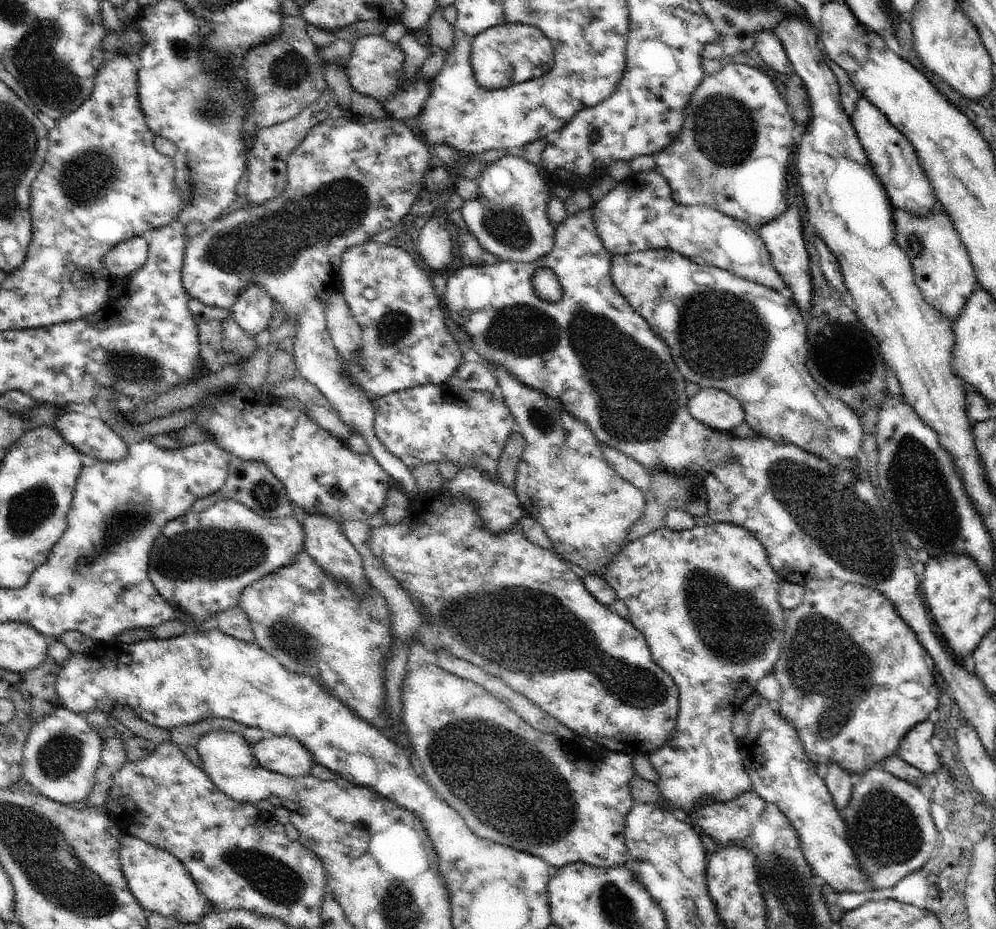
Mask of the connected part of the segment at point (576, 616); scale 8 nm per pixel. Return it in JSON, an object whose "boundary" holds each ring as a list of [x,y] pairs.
{"boundary":[[[441,488],[435,492],[415,495],[411,499],[407,517],[402,522],[396,524],[382,524],[380,528],[370,530],[368,538],[370,552],[384,562],[384,568],[398,580],[400,588],[410,596],[413,604],[424,614],[428,620],[428,626],[422,626],[420,632],[420,644],[425,648],[428,656],[434,650],[448,648],[450,654],[454,654],[460,660],[466,660],[484,672],[488,672],[494,678],[500,678],[503,684],[509,685],[514,692],[522,694],[530,702],[534,702],[546,714],[556,718],[558,722],[564,724],[578,736],[586,736],[596,740],[600,746],[614,750],[613,752],[624,752],[628,755],[654,754],[660,750],[672,736],[676,734],[676,720],[678,720],[678,709],[680,706],[679,688],[674,679],[664,668],[656,664],[645,636],[629,620],[623,619],[617,613],[611,612],[607,606],[600,604],[587,590],[578,577],[565,563],[565,561],[550,549],[545,549],[536,544],[532,544],[524,532],[520,523],[512,526],[511,532],[500,532],[500,534],[490,534],[480,516],[476,516],[476,502],[470,500],[468,496],[462,498],[448,498],[448,494]]]}

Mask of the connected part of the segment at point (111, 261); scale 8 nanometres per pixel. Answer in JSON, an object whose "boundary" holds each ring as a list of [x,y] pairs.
{"boundary":[[[137,236],[132,240],[127,240],[118,244],[114,250],[110,250],[102,264],[110,272],[111,276],[128,277],[136,274],[138,270],[144,268],[149,255],[148,236]]]}

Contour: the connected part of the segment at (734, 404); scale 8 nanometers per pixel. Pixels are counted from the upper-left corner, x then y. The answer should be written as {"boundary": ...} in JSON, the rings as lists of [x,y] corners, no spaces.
{"boundary":[[[717,388],[701,389],[687,403],[688,412],[708,428],[719,432],[731,432],[745,421],[744,408],[728,392]]]}

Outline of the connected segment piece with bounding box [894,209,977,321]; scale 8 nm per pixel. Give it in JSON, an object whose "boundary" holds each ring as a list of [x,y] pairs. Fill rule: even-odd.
{"boundary":[[[895,209],[896,242],[910,259],[914,282],[920,288],[924,300],[936,308],[942,316],[956,320],[976,287],[976,276],[966,248],[958,240],[958,232],[952,228],[950,218],[944,212],[936,212],[928,220],[912,212]]]}

